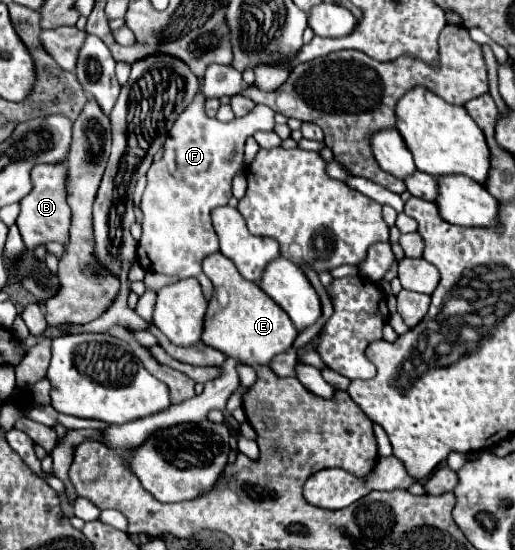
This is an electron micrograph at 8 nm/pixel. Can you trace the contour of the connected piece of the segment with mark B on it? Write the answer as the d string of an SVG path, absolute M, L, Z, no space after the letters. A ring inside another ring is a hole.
M39 163L31 171L33 191L19 201L21 213L17 217L17 227L21 231L23 243L29 251L47 243L61 243L63 247L69 243L69 227L71 227L71 207L67 203L67 163Z

